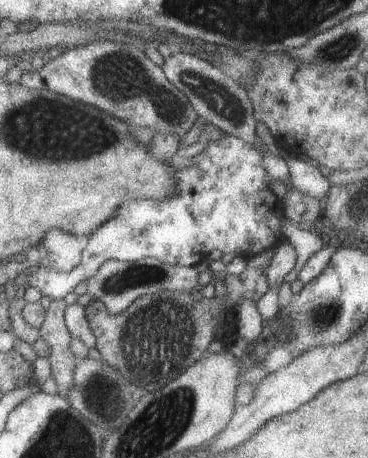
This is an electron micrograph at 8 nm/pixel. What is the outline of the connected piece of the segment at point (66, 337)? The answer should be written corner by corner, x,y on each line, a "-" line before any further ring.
64,299
53,300
47,310
47,320
41,326
42,338
51,347
49,360
53,363
54,378
61,396
69,399
71,388
75,386
75,370
79,358
71,350
75,337
67,324
67,302

